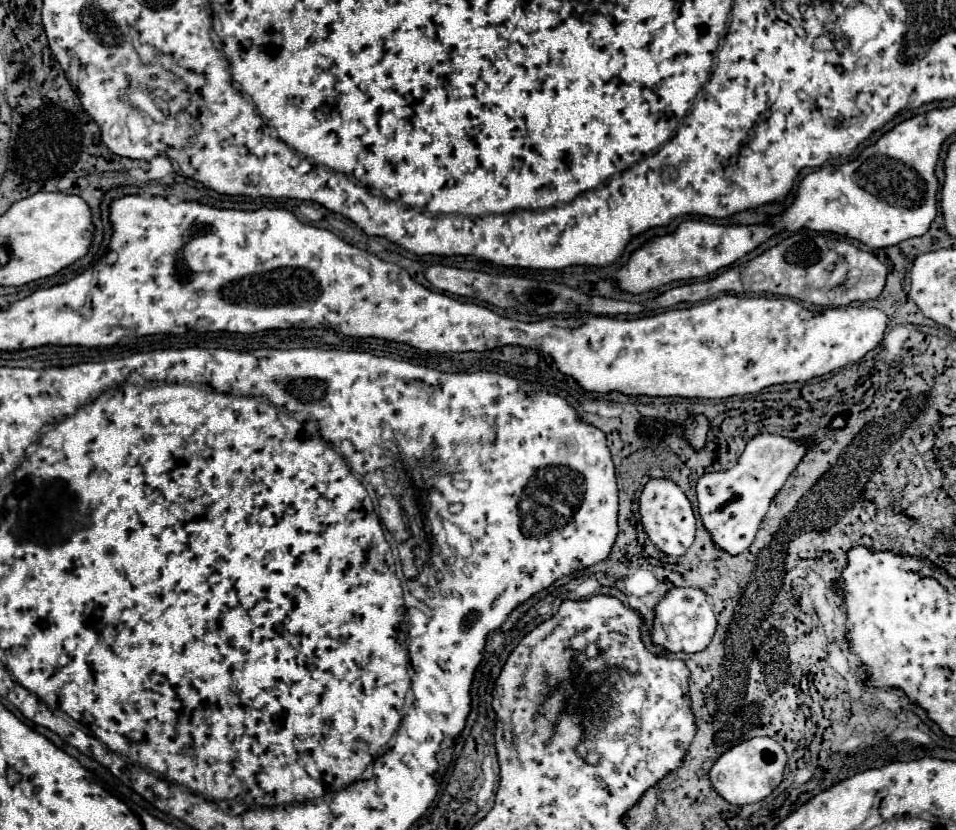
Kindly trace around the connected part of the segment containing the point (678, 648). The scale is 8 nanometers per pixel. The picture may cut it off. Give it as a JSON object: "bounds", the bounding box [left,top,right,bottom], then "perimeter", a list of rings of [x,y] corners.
{"bounds":[652,588,716,652],"perimeter":[[[672,588],[666,598],[656,606],[656,622],[652,630],[652,642],[670,652],[698,652],[704,650],[716,630],[716,618],[710,602],[702,590]]]}

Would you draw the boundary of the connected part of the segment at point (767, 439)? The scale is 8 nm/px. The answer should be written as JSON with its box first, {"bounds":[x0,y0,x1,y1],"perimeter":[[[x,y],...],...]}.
{"bounds":[696,434,804,554],"perimeter":[[[758,434],[746,444],[744,454],[734,468],[726,472],[704,474],[698,480],[696,496],[700,516],[704,520],[704,526],[710,530],[716,546],[726,550],[728,554],[740,554],[752,544],[772,498],[798,466],[804,452],[804,442],[790,442],[788,438],[774,434]]]}

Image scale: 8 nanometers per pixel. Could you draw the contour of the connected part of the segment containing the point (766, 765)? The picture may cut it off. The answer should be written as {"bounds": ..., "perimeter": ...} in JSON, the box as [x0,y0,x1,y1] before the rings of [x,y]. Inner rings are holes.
{"bounds":[710,736,786,806],"perimeter":[[[770,736],[762,738],[750,738],[746,742],[740,742],[738,746],[730,748],[726,754],[718,758],[718,762],[710,770],[710,780],[714,790],[730,804],[744,806],[758,802],[772,794],[772,790],[782,782],[782,772],[786,766],[786,752],[784,748]]]}

